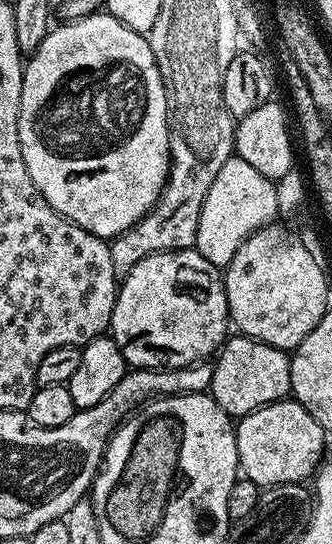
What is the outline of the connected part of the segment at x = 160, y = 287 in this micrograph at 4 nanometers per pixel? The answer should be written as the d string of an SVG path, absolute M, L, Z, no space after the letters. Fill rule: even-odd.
M197 249L188 251L165 251L156 253L152 257L144 257L140 265L136 265L127 275L121 276L118 285L118 295L114 299L114 308L110 318L108 334L116 341L120 353L124 353L127 364L134 369L161 369L164 367L187 367L193 363L200 363L209 360L221 348L228 338L228 330L231 326L228 301L226 300L225 285L223 283L223 272L213 267Z

